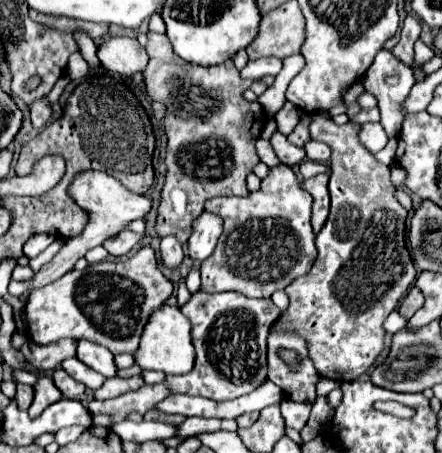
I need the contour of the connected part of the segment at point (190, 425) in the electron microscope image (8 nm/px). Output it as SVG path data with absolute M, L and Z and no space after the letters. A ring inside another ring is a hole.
M188 417L182 425L182 431L178 433L178 437L190 437L196 433L204 433L204 431L218 431L218 429L226 429L226 431L236 431L238 423L230 421L230 419L204 419L204 417Z

